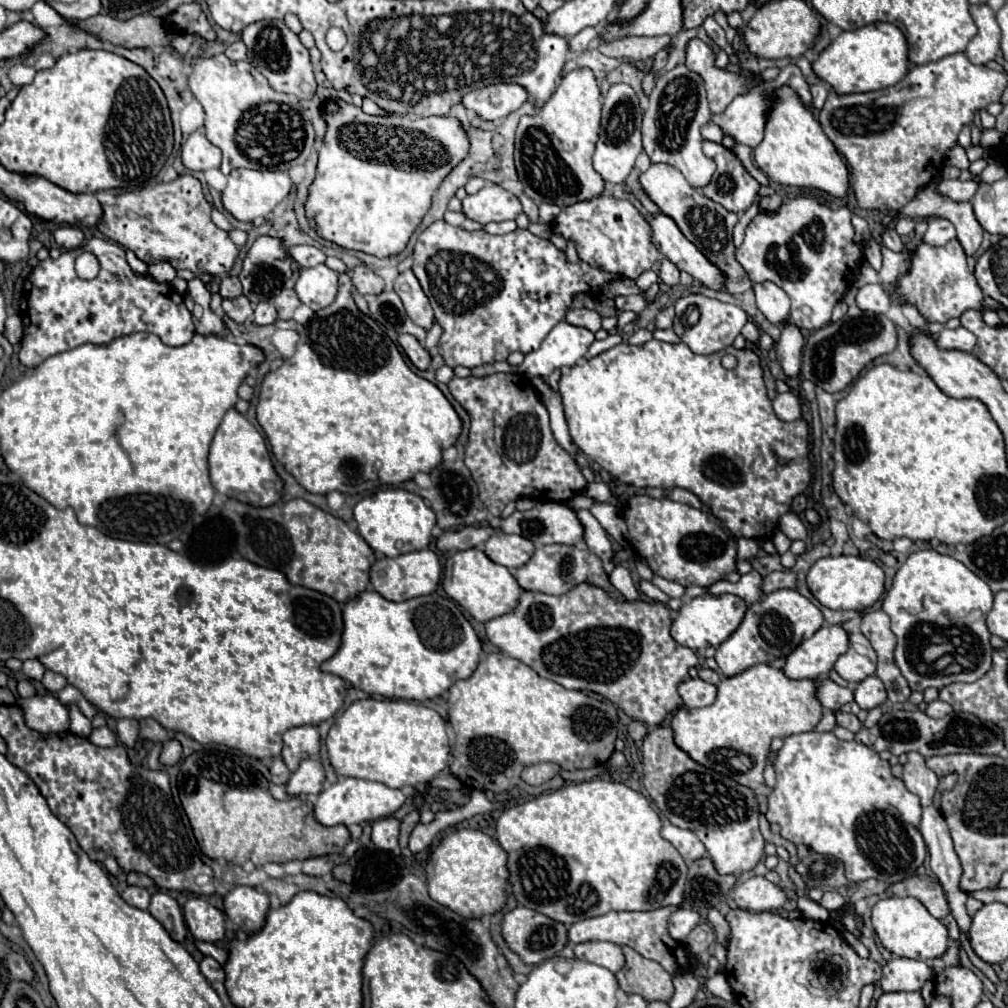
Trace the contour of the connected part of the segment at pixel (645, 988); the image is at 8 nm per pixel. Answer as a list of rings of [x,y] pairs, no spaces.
[[[623,947],[623,953],[625,953],[625,967],[615,973],[617,981],[619,981],[619,987],[625,991],[625,993],[637,993],[641,997],[645,997],[647,1001],[669,1001],[673,997],[673,981],[671,981],[671,975],[655,961],[651,959],[645,959],[643,955],[639,955],[635,949],[631,947]]]

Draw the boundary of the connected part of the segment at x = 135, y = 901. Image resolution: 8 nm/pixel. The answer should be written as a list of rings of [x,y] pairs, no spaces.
[[[127,887],[121,897],[123,897],[129,905],[133,905],[133,907],[137,907],[137,909],[143,909],[143,911],[149,907],[149,899],[151,899],[149,891],[143,889],[143,887]]]

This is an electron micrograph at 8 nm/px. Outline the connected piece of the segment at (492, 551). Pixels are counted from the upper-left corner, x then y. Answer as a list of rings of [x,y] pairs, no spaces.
[[[495,533],[495,537],[489,537],[485,541],[483,551],[491,561],[495,561],[507,569],[517,569],[533,557],[535,545],[519,535]]]

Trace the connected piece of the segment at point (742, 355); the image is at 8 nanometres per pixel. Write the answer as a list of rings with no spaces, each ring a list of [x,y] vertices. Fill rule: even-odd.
[[[657,339],[647,341],[645,345],[629,345],[629,343],[619,343],[613,349],[579,363],[569,369],[567,375],[561,377],[559,381],[559,393],[563,397],[563,409],[565,409],[565,419],[569,425],[569,433],[573,443],[583,451],[593,463],[597,463],[601,469],[611,473],[619,483],[633,485],[635,489],[645,489],[645,487],[661,487],[661,489],[673,489],[681,487],[691,493],[695,493],[709,509],[711,513],[723,521],[723,525],[731,531],[735,539],[747,537],[747,539],[757,539],[757,541],[769,541],[779,525],[779,517],[791,511],[791,501],[799,493],[805,493],[805,489],[811,485],[811,471],[809,471],[809,459],[807,459],[807,439],[809,439],[809,425],[805,419],[795,419],[791,423],[781,421],[771,405],[771,399],[767,397],[767,389],[763,383],[763,369],[759,365],[759,357],[751,349],[735,349],[727,347],[719,353],[711,355],[697,355],[693,353],[687,345],[677,343],[665,343]],[[725,353],[731,353],[737,357],[739,365],[735,369],[725,369],[721,365],[721,357]],[[777,459],[785,459],[785,465],[779,465]]]

